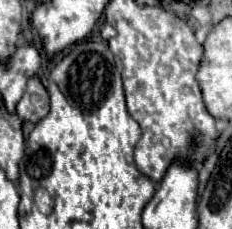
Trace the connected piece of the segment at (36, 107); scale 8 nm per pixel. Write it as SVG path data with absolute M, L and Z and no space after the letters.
M31 77L27 81L27 89L25 95L21 97L21 101L17 103L17 115L23 121L31 121L37 123L41 121L45 115L49 113L49 93L43 87L39 77Z

